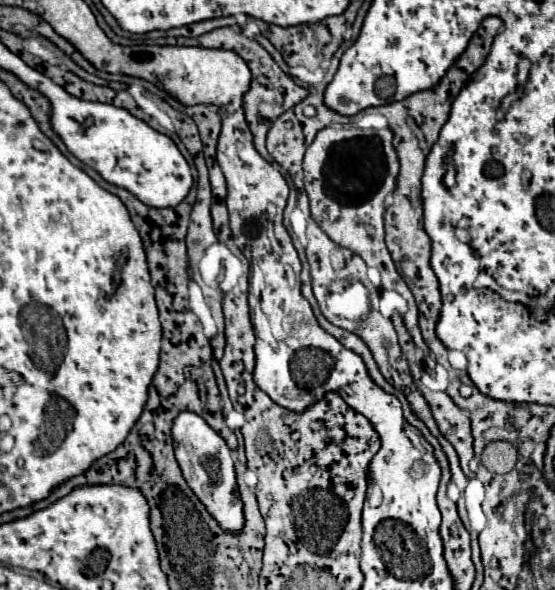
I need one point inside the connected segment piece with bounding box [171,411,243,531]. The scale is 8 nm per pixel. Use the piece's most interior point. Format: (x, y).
(207, 464)

